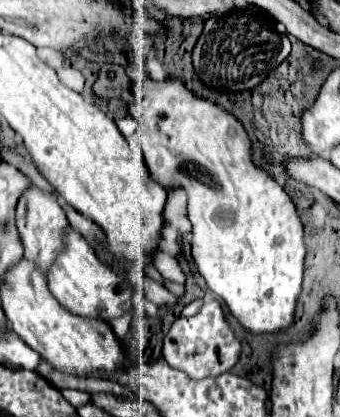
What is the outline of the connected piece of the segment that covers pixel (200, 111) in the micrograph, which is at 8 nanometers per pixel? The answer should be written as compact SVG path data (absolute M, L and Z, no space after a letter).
M175 77L141 81L133 87L133 95L137 97L135 103L143 107L137 139L149 172L167 192L182 184L187 189L189 219L193 223L193 259L209 289L227 303L229 311L251 333L273 333L289 327L303 281L303 225L289 193L271 173L253 163L253 141L241 121L217 103L197 97Z

